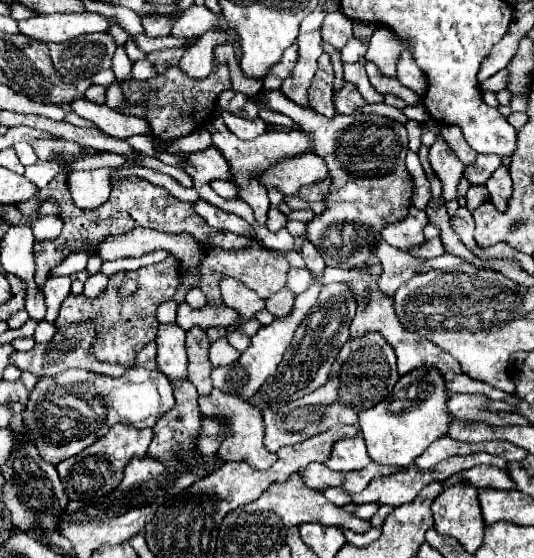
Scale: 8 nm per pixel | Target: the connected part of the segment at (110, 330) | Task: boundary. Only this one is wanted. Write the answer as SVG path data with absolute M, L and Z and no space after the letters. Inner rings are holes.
M170 255L162 263L156 263L156 265L138 269L138 271L130 271L130 273L112 275L108 287L98 295L96 301L83 303L83 295L70 294L64 300L54 325L60 329L72 323L92 320L95 324L94 333L96 335L96 341L92 347L94 357L100 361L120 363L128 367L128 363L134 363L136 353L156 337L156 331L158 331L156 309L162 301L172 299L178 285L180 285L180 263L174 255ZM128 279L136 281L138 289L128 297L120 297L120 287Z

